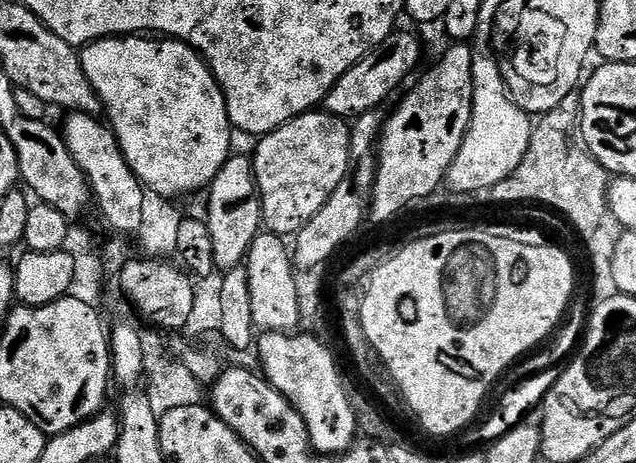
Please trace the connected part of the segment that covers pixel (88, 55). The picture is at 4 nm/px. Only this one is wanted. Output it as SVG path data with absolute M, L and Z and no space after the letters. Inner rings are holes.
M111 37L98 39L87 44L79 57L94 93L100 98L103 114L108 114L106 119L118 145L144 188L154 194L175 197L191 191L203 192L211 185L233 150L234 128L228 120L224 91L203 58L192 59L192 48L187 43L171 47L156 37L148 43L116 43Z

